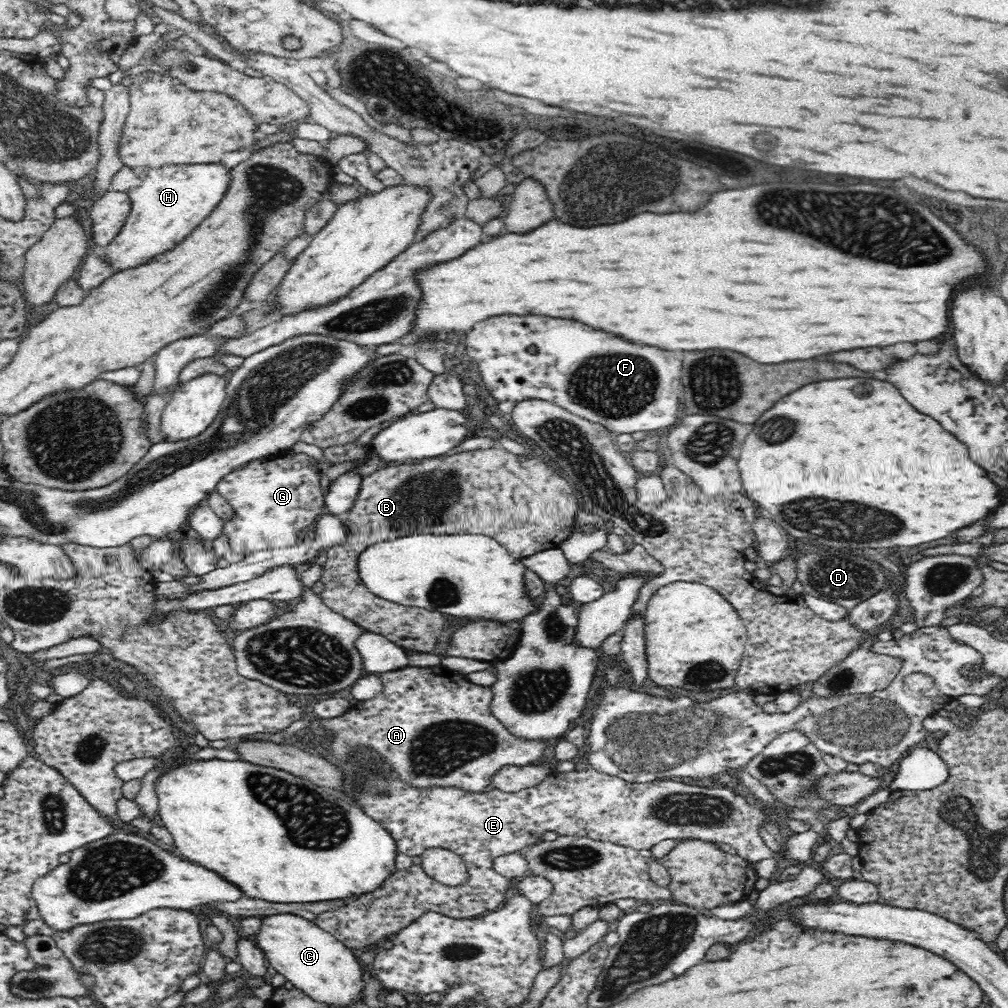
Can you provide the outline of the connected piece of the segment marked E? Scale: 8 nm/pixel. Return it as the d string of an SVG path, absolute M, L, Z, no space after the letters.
M376 756L372 758L372 762L370 760L360 762L366 766L364 768L366 772L358 776L354 782L354 790L352 790L354 802L360 806L364 814L382 823L394 835L398 852L412 857L420 856L429 848L447 848L463 858L468 870L468 880L458 885L441 884L426 875L421 865L412 864L410 868L394 872L384 882L384 888L376 890L374 894L364 894L336 910L322 912L311 920L318 928L340 939L340 942L343 942L351 951L380 946L386 938L390 938L392 934L400 934L400 930L404 930L406 926L410 926L412 922L428 912L435 912L454 920L460 920L460 918L468 920L496 911L506 902L514 881L499 874L492 867L494 858L534 846L542 841L542 836L546 832L556 832L559 836L580 836L613 842L639 851L651 849L661 840L668 840L668 838L676 838L678 841L687 838L708 839L712 842L730 844L736 850L736 854L753 864L764 858L775 856L758 832L760 823L773 822L769 820L770 815L762 806L749 805L745 797L735 794L726 787L704 787L674 782L671 779L632 783L616 776L602 774L589 766L588 770L580 770L580 772L551 773L538 786L511 793L492 786L484 791L470 791L456 786L418 787L401 778L396 778L390 770L386 770L383 758L380 758L378 762L378 756Z

